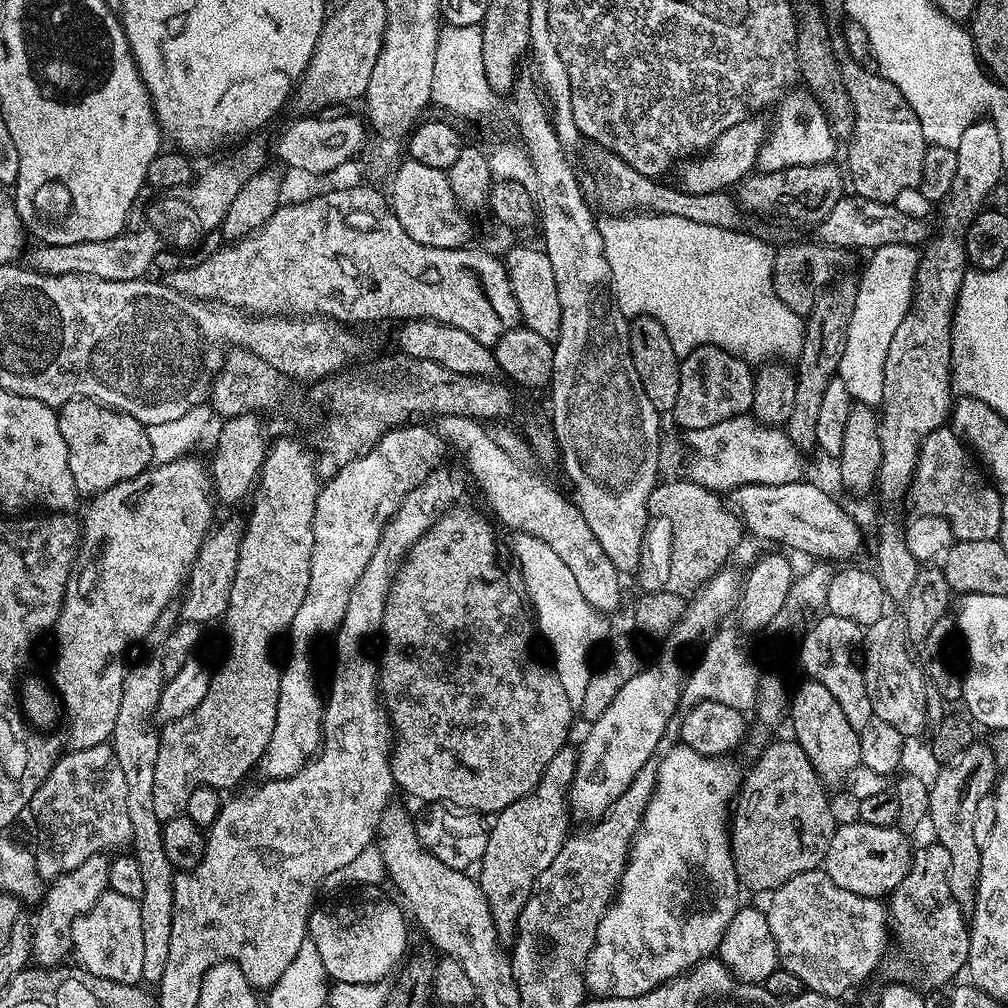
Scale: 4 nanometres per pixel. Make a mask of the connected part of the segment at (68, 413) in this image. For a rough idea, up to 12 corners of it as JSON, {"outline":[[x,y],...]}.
{"outline":[[96,400],[58,409],[77,493],[153,463],[145,425]]}

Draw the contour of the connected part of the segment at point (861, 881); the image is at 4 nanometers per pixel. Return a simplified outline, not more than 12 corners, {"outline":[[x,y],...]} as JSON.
{"outline":[[841,823],[822,870],[842,890],[887,897],[914,844],[899,827]]}

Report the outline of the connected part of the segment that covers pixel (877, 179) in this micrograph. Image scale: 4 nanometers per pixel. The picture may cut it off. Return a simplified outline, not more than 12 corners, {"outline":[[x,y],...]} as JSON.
{"outline":[[840,61],[846,176],[890,204],[919,185],[922,126],[898,88]]}

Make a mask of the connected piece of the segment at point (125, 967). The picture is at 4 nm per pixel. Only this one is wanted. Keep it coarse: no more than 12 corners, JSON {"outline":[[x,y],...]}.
{"outline":[[111,890],[72,927],[84,971],[142,980],[140,901]]}

